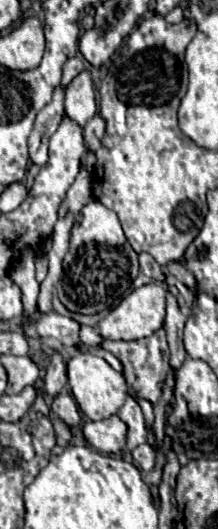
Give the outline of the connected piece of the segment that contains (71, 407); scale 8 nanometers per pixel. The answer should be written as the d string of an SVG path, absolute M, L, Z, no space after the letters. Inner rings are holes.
M62 391L60 395L54 397L52 401L52 411L56 417L60 417L68 427L78 427L82 425L82 417L80 417L80 409L74 401L74 397L68 391Z

